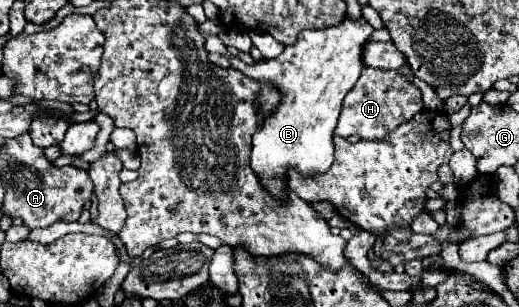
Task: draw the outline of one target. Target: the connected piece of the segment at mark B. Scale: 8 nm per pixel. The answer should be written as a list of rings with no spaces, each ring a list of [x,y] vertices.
[[[344,18],[344,22],[340,22],[336,26],[330,26],[330,28],[300,32],[298,42],[292,44],[292,46],[286,46],[280,56],[254,65],[247,65],[237,57],[232,56],[228,52],[226,44],[218,36],[208,36],[206,38],[204,46],[206,46],[208,54],[218,53],[226,56],[232,68],[258,80],[260,84],[266,84],[266,86],[272,86],[272,88],[280,90],[280,94],[282,94],[282,100],[276,106],[276,112],[272,112],[268,118],[264,118],[262,124],[258,126],[258,130],[252,134],[252,154],[250,154],[250,166],[258,174],[260,184],[280,204],[288,204],[288,192],[286,192],[288,170],[296,168],[302,178],[310,178],[310,176],[322,174],[324,170],[328,170],[332,166],[332,162],[334,162],[332,136],[334,136],[334,128],[336,128],[336,122],[338,122],[338,116],[340,116],[342,100],[352,90],[352,86],[356,84],[356,80],[360,76],[360,70],[364,68],[362,60],[360,60],[362,44],[368,42],[372,30],[374,28],[364,18],[358,18],[358,20]]]

